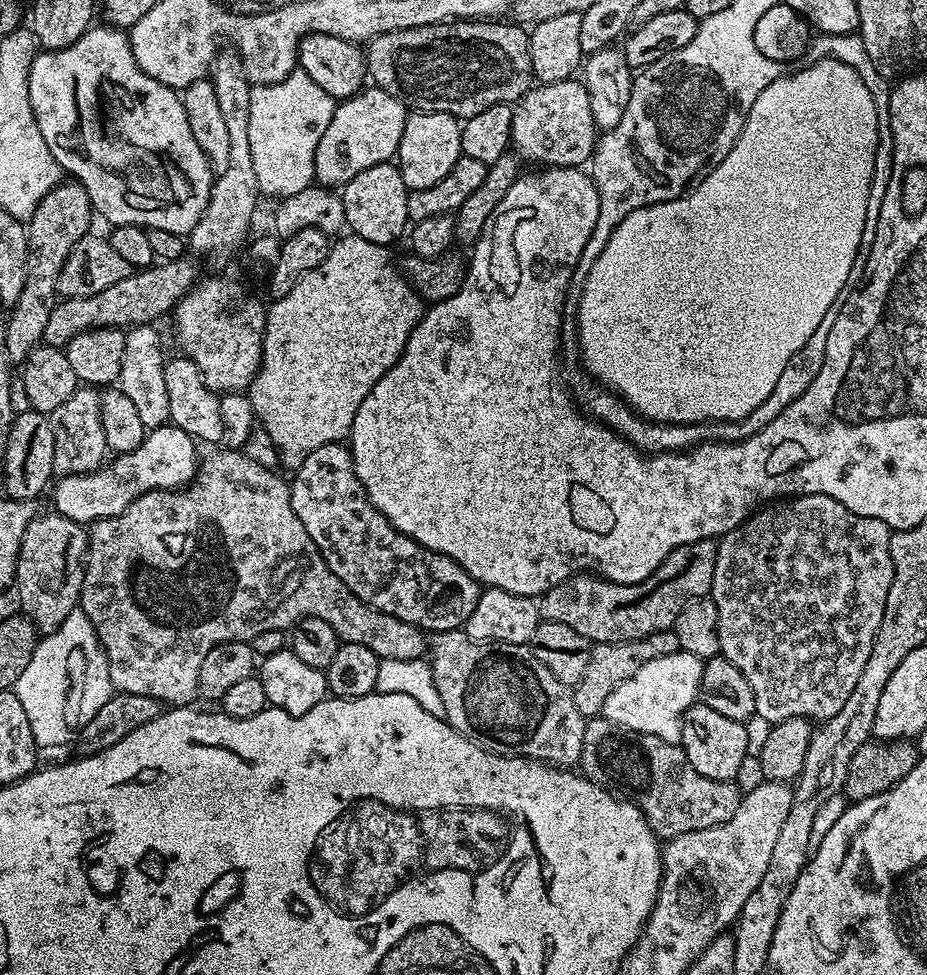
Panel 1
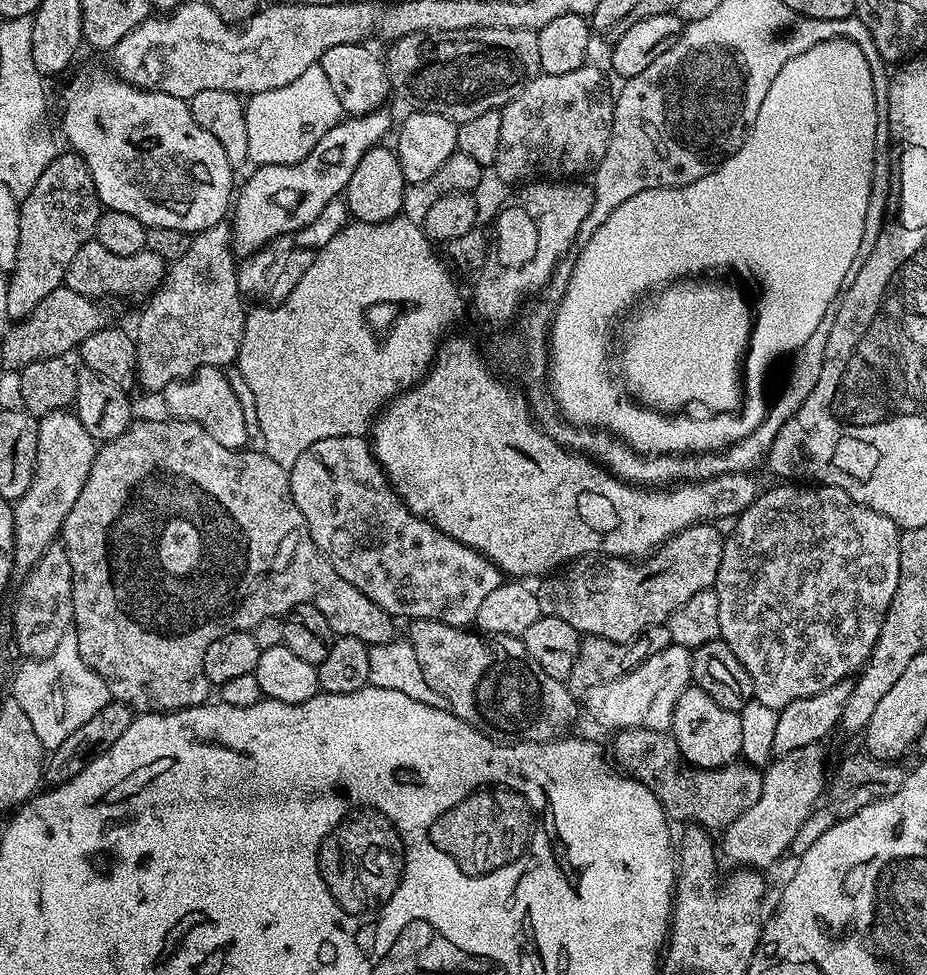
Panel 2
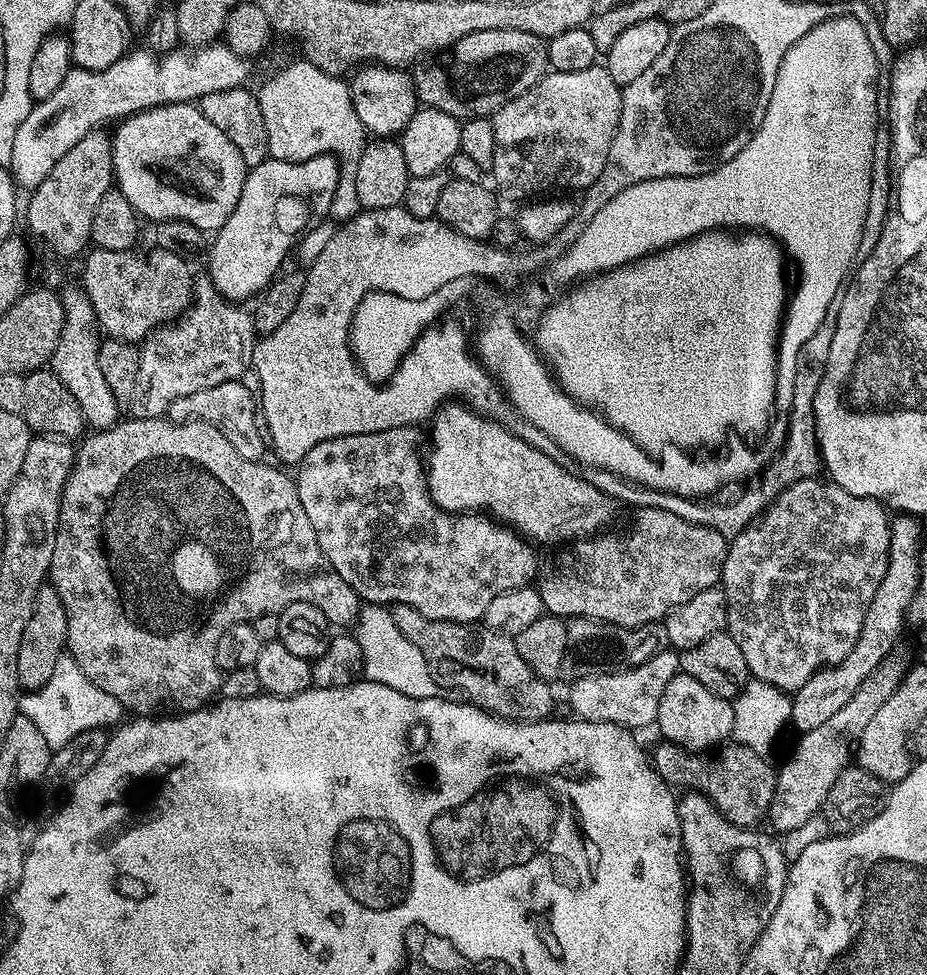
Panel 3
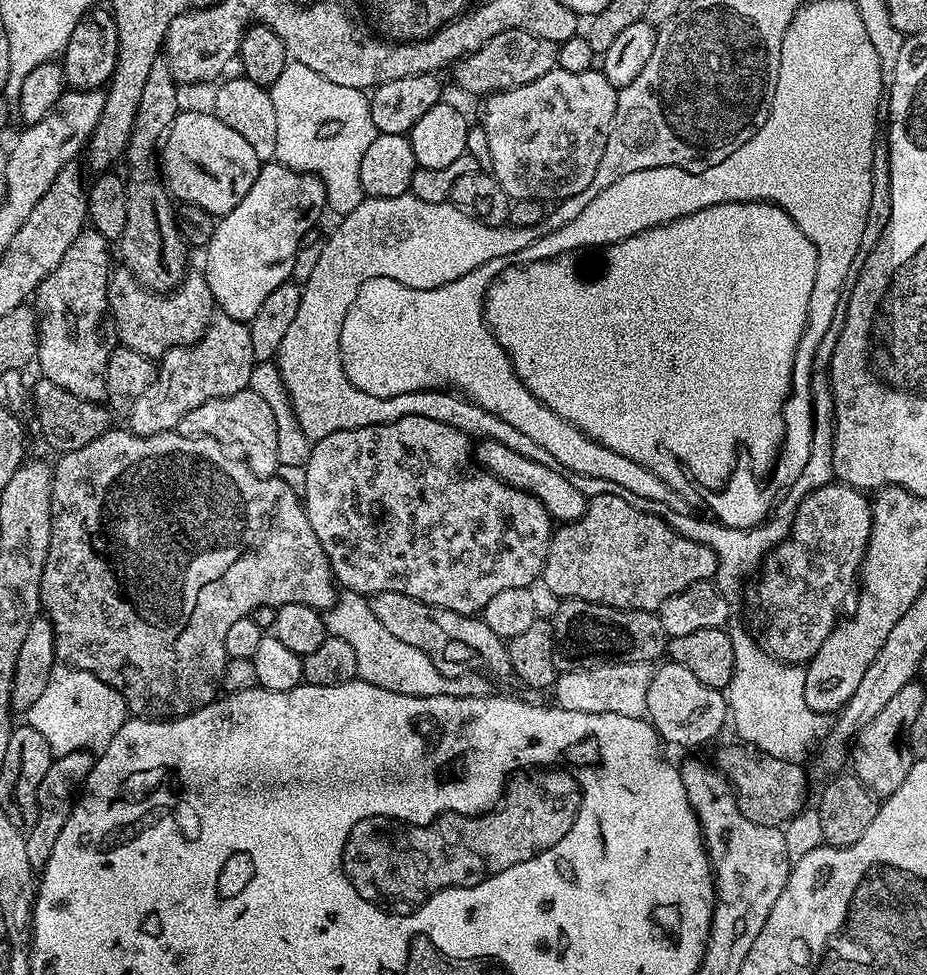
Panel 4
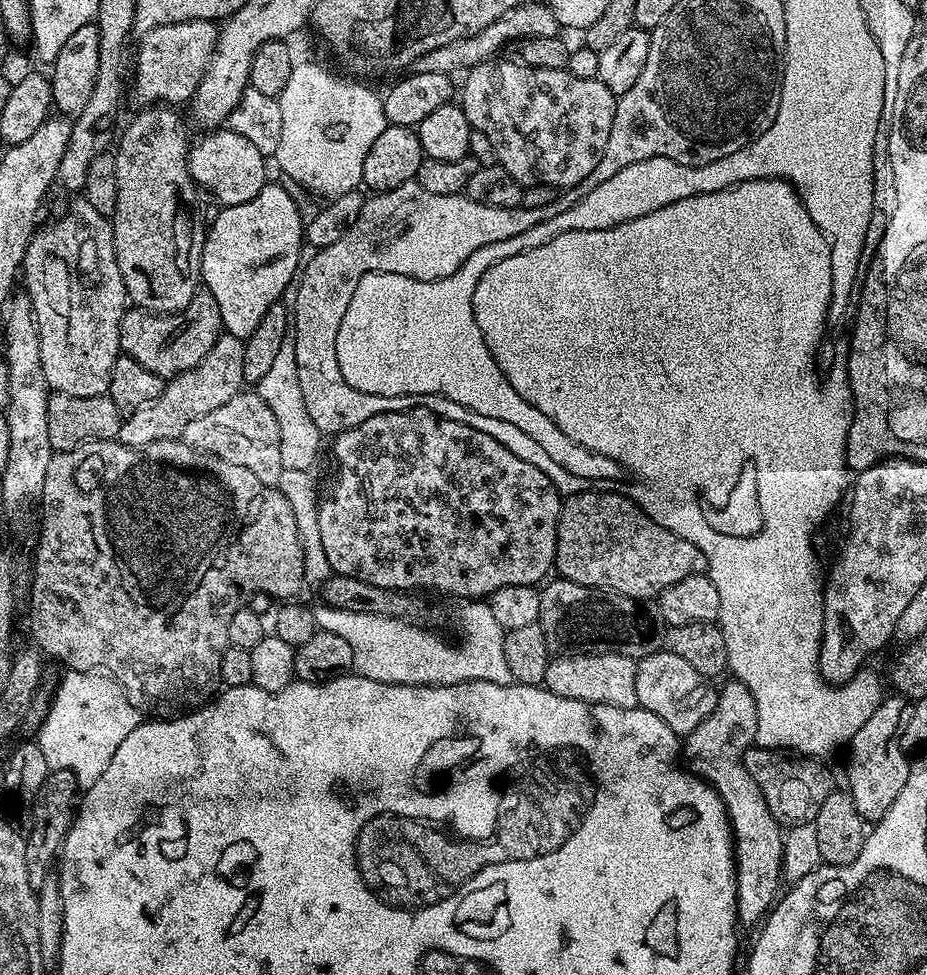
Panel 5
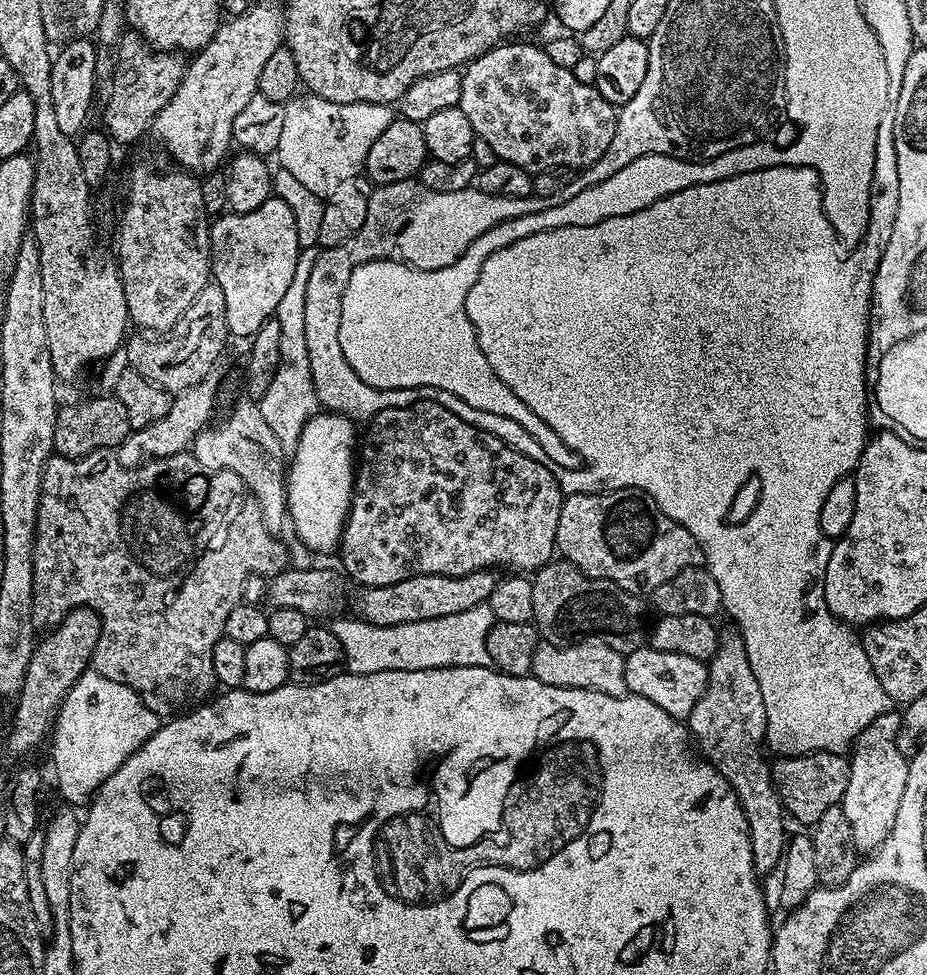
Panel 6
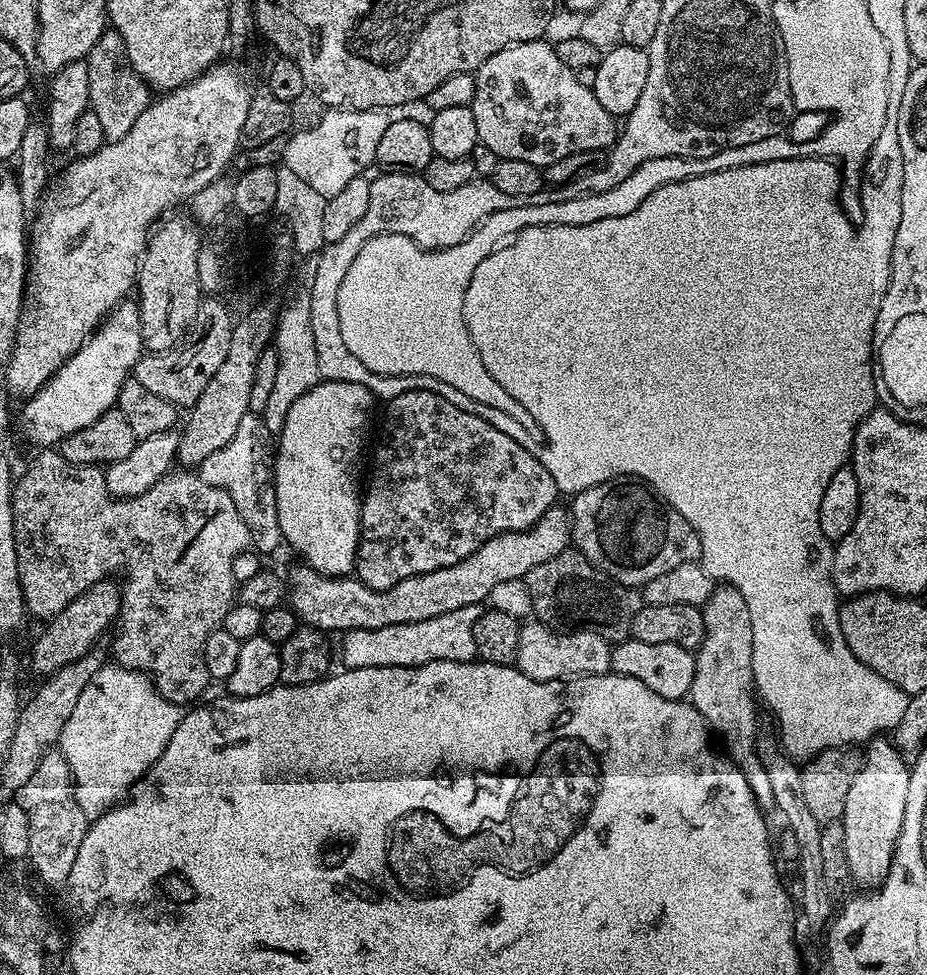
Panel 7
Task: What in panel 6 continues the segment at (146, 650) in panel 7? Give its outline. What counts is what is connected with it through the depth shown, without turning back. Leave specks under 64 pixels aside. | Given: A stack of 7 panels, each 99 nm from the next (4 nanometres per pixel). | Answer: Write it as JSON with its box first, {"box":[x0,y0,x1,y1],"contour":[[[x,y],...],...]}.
{"box":[32,448,289,718],"contour":[[[103,448],[79,458],[53,455],[44,467],[44,477],[40,486],[40,501],[36,514],[36,537],[32,550],[34,562],[34,626],[38,630],[56,628],[75,608],[90,608],[100,616],[100,637],[98,646],[94,646],[94,654],[90,665],[91,671],[102,674],[114,682],[122,682],[130,686],[142,698],[142,702],[154,714],[161,718],[172,718],[213,695],[212,688],[216,684],[214,666],[210,662],[210,654],[214,650],[214,642],[224,635],[226,618],[236,604],[241,603],[242,584],[248,575],[262,575],[271,578],[284,571],[289,563],[288,552],[280,545],[281,541],[266,530],[262,522],[262,510],[252,496],[252,491],[244,485],[242,478],[230,470],[208,470],[185,450],[169,456],[158,456],[144,461],[135,468],[122,466],[115,451]]]}

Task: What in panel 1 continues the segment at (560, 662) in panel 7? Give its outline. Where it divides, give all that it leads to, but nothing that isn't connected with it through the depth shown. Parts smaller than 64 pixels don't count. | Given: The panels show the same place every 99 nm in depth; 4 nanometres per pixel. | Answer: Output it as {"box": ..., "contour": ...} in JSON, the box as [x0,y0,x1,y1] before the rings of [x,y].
{"box":[603,651,704,744],"contour":[[[678,651],[662,654],[662,658],[650,658],[626,682],[614,686],[610,698],[604,703],[603,719],[614,722],[619,728],[641,732],[662,738],[662,742],[679,744],[682,722],[686,710],[697,703],[702,682],[704,661],[694,654]]]}

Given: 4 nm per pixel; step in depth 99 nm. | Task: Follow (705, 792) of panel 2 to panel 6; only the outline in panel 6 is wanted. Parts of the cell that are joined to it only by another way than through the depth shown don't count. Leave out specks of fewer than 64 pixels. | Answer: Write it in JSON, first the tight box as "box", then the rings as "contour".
{"box":[771,752,850,826],"contour":[[[810,752],[806,756],[786,756],[777,759],[777,764],[771,765],[772,781],[776,783],[776,792],[784,803],[785,813],[792,816],[800,824],[814,826],[826,810],[837,807],[846,794],[846,782],[850,782],[850,760],[847,755],[838,752]]]}

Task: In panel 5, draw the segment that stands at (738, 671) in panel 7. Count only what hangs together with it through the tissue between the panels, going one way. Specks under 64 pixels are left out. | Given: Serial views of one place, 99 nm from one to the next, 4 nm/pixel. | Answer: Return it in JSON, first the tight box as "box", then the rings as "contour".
{"box":[682,678,785,925],"contour":[[[728,678],[724,682],[724,685],[719,685],[714,710],[694,731],[683,737],[682,756],[687,767],[695,772],[700,779],[706,781],[722,798],[724,809],[728,815],[728,823],[732,825],[736,857],[736,919],[741,925],[756,923],[759,925],[775,905],[778,893],[782,888],[785,833],[782,831],[781,821],[776,820],[774,814],[770,814],[770,806],[766,806],[766,798],[762,798],[762,794],[758,790],[758,782],[754,782],[754,778],[750,778],[750,770],[746,770],[744,765],[744,756],[748,749],[753,747],[758,726],[758,712],[754,698],[750,694],[750,690],[746,690],[746,686],[741,680]]]}

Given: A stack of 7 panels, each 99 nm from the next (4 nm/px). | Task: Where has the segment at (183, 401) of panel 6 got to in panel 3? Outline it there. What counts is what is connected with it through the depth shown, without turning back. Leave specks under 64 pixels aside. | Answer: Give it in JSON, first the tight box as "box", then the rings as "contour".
{"box":[130,279,258,420],"contour":[[[210,279],[202,280],[201,284],[199,281],[195,285],[195,299],[188,311],[175,322],[153,330],[139,345],[138,382],[134,382],[134,394],[130,401],[131,415],[137,420],[155,420],[163,417],[168,407],[178,402],[178,398],[186,398],[186,394],[198,394],[198,390],[206,390],[222,382],[240,380],[252,367],[252,351],[258,339],[253,313],[244,309],[247,307],[220,295]]]}

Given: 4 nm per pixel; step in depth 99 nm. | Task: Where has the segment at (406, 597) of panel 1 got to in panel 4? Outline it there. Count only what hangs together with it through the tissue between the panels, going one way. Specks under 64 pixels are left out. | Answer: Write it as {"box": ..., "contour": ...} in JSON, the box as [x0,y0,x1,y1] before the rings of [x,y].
{"box":[302,416,554,616],"contour":[[[407,416],[389,424],[338,430],[334,434],[326,434],[326,438],[312,444],[312,453],[308,455],[302,475],[304,475],[302,499],[306,518],[310,518],[314,534],[318,534],[318,542],[330,562],[332,575],[335,576],[336,583],[341,589],[359,592],[361,596],[369,598],[377,596],[380,592],[410,594],[410,598],[418,598],[427,604],[436,604],[440,608],[454,610],[458,614],[475,616],[483,613],[486,602],[490,602],[490,598],[495,598],[502,590],[532,588],[535,580],[537,583],[541,579],[554,531],[552,515],[546,510],[546,506],[542,506],[542,502],[529,492],[510,486],[491,472],[474,466],[473,441],[469,433],[463,432],[460,428],[446,426],[446,422],[434,422],[434,418]]]}

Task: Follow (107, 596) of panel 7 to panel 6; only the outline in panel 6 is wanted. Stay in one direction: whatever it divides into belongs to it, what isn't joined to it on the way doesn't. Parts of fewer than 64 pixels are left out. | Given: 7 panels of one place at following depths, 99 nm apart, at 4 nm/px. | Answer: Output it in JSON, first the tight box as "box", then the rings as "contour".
{"box":[4,608,100,752],"contour":[[[75,608],[62,618],[56,628],[47,633],[48,636],[39,641],[30,654],[30,666],[26,670],[26,678],[22,678],[22,690],[16,704],[16,717],[12,728],[4,740],[4,748],[8,752],[30,752],[40,740],[40,735],[49,731],[61,701],[78,682],[78,678],[89,671],[94,646],[98,646],[100,637],[100,616],[90,608]]]}

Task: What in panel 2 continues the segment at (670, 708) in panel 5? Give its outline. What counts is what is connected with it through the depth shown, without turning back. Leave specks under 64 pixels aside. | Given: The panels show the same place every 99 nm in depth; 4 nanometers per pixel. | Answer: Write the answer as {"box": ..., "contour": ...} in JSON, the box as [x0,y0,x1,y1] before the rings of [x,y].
{"box":[670,686,742,768],"contour":[[[690,686],[678,698],[674,706],[674,718],[670,729],[678,742],[678,750],[695,768],[725,768],[740,756],[742,750],[742,722],[739,712],[731,712],[701,688]]]}

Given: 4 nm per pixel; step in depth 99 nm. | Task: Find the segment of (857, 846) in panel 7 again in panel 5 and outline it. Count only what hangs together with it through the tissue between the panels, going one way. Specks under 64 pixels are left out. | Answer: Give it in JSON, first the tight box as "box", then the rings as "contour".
{"box":[848,694,910,822],"contour":[[[892,694],[885,698],[870,714],[870,719],[858,734],[854,734],[848,752],[848,785],[854,806],[858,806],[858,814],[866,822],[881,820],[890,810],[894,798],[902,794],[902,786],[906,786],[906,778],[910,767],[910,756],[900,744],[900,736],[904,732],[904,721],[908,719],[910,704],[905,697]]]}

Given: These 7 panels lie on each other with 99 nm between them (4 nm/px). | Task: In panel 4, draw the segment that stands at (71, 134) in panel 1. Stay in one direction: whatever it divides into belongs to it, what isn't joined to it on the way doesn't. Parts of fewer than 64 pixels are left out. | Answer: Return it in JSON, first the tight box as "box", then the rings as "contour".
{"box":[162,111,262,218],"contour":[[[177,111],[172,125],[162,137],[162,160],[163,156],[162,180],[167,191],[177,201],[200,206],[215,218],[234,210],[234,206],[250,194],[250,186],[254,186],[254,178],[258,178],[262,167],[250,142],[246,142],[242,134],[230,130],[230,126],[211,111]]]}

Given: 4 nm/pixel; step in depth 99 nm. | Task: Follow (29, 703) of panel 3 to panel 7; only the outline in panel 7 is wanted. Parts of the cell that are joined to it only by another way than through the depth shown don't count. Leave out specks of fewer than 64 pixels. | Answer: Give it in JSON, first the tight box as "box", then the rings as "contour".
{"box":[58,662,181,818],"contour":[[[108,662],[92,675],[90,682],[86,682],[86,690],[82,690],[82,695],[78,697],[70,719],[66,721],[58,745],[58,751],[70,766],[78,806],[82,806],[89,818],[100,816],[128,799],[137,780],[160,757],[162,750],[166,750],[174,730],[180,724],[181,715],[181,705],[163,700],[156,691],[152,677],[145,672],[135,672],[132,668],[121,668],[115,662]]]}

